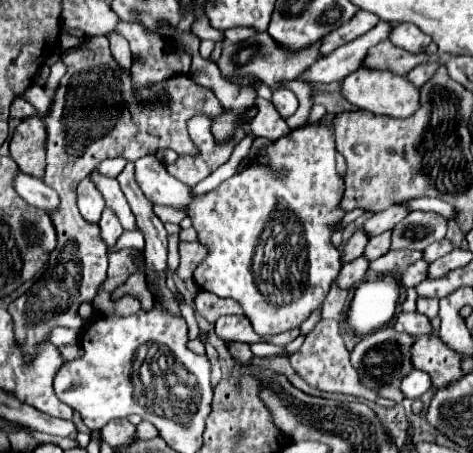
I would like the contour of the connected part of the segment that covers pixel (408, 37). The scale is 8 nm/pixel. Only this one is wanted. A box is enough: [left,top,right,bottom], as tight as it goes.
[390,23,432,53]

